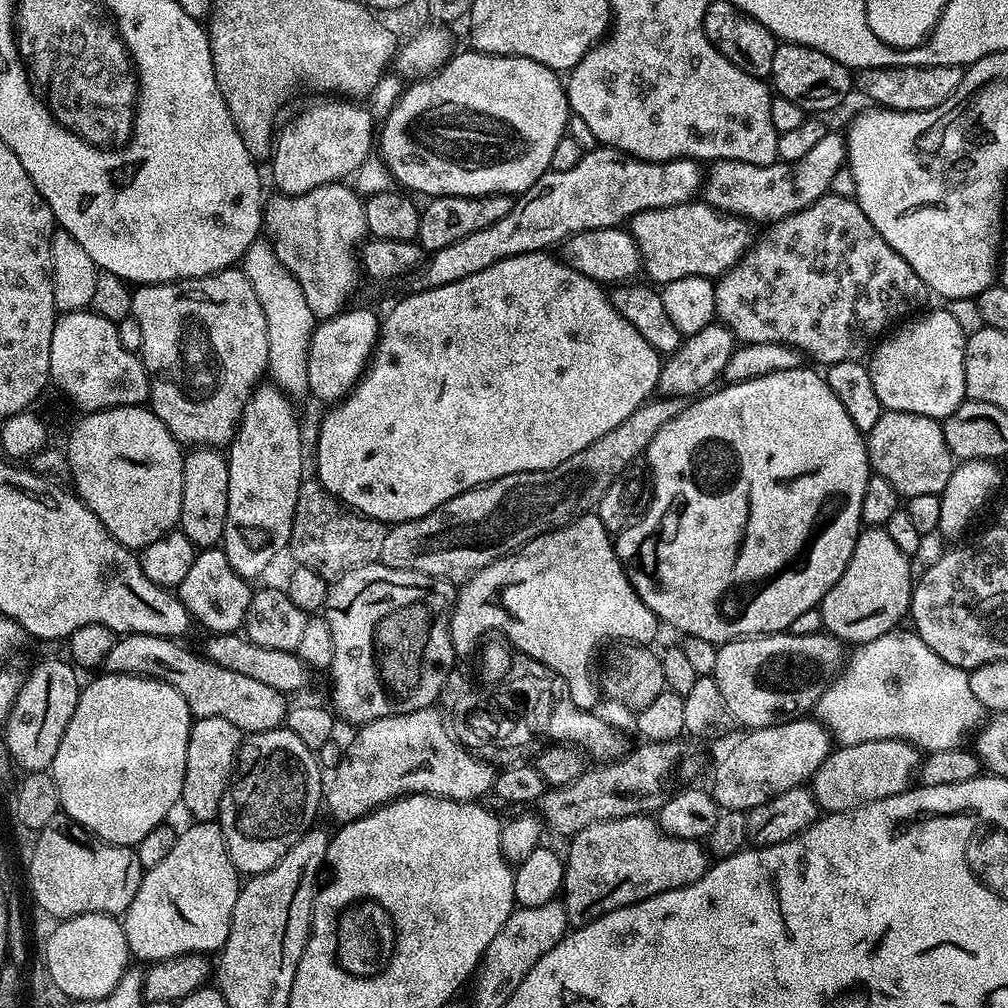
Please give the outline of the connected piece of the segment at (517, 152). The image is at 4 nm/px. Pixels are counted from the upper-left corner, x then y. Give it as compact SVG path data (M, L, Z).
M467 50L461 56L453 55L441 68L433 72L427 78L417 79L409 83L396 100L396 105L383 117L378 128L378 156L386 165L391 179L396 180L401 189L409 193L421 192L424 198L438 196L494 196L497 194L519 194L534 186L542 174L552 167L554 150L558 142L568 131L568 119L570 109L568 106L568 94L563 79L553 70L542 66L542 62L534 62L530 58L518 58L517 56L491 56L488 52Z

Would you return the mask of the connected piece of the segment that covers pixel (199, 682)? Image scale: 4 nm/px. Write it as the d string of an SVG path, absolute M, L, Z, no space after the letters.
M133 632L121 635L117 639L114 646L110 646L110 652L106 654L102 668L105 673L115 674L118 676L150 676L154 680L161 680L166 682L170 686L174 686L174 690L178 690L178 694L182 694L182 698L186 698L186 706L192 711L193 717L196 720L201 720L202 718L226 718L226 722L234 722L234 726L238 726L241 730L241 733L251 734L253 732L265 732L271 728L281 727L286 720L286 700L285 693L274 690L274 686L266 686L262 682L257 682L254 678L246 678L246 674L238 674L234 670L226 670L222 666L218 666L215 662L208 659L207 655L201 654L200 656L196 652L191 652L188 648L183 648L180 645L181 641L176 638L169 638L167 636L151 636L150 634L134 634Z

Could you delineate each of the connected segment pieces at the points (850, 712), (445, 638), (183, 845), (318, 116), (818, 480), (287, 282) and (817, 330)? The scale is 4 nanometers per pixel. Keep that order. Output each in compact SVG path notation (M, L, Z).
M900 631L887 632L859 645L844 671L817 702L815 715L841 745L867 740L907 740L928 754L961 747L964 736L976 732L986 720L986 709L974 698L974 690L970 690L968 672L938 658L915 631Z
M379 562L336 577L328 589L322 615L328 621L330 634L334 634L330 675L336 687L332 692L337 708L335 711L341 717L344 715L355 726L363 726L371 720L394 714L410 714L437 703L436 699L442 696L449 674L458 664L451 634L456 593L451 580L401 568L388 568Z
M219 823L189 825L177 835L174 850L158 866L145 871L134 902L122 914L129 953L135 959L148 960L149 965L179 956L219 953L230 934L241 877L230 862Z
M320 98L317 104L304 108L284 128L284 133L277 135L274 140L274 151L271 153L272 180L279 191L285 196L306 194L323 184L335 184L351 177L360 171L365 160L374 152L374 117L367 107L351 104L348 98Z
M801 366L794 370L778 370L746 382L725 383L723 387L717 387L689 403L683 412L654 434L646 453L648 464L652 467L652 505L640 521L637 519L630 523L614 540L620 559L626 562L628 581L642 602L650 606L657 620L667 627L669 624L677 628L684 636L706 638L706 642L717 646L746 636L785 631L794 618L819 605L830 586L842 578L842 570L846 570L846 562L850 562L850 554L854 554L856 539L862 531L862 494L866 494L866 482L870 475L865 433L850 422L850 414L846 414L842 402L838 402L834 390L830 390L827 379L821 373L819 376L814 369Z
M257 242L249 246L242 261L242 270L250 286L254 286L254 294L258 294L258 302L262 302L262 310L266 314L271 379L277 387L283 388L289 394L300 391L303 393L308 387L306 362L314 327L314 317L306 302L306 294L302 294L302 286L298 286L298 282L281 266L276 255L272 253L272 245L267 242Z
M833 194L823 196L810 206L806 206L806 210L790 214L785 220L775 221L771 228L768 236L761 241L759 239L731 271L715 281L716 315L719 323L727 324L735 332L737 341L745 344L788 344L792 348L799 348L807 355L809 352L810 355L821 360L821 365L824 366L847 360L860 360L869 355L877 338L883 337L886 330L891 329L901 318L907 317L913 311L912 307L916 307L916 310L923 309L925 307L923 304L927 302L928 296L930 297L929 287L911 268L911 264L902 258L902 254L896 253L886 242L886 239L878 234L878 230L874 230L870 218L866 218L866 214L862 214L855 199L838 197Z

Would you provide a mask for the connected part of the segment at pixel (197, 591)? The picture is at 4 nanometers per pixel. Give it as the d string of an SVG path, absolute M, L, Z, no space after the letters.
M213 546L197 551L194 566L190 566L186 578L182 578L182 582L178 586L178 595L180 601L186 606L189 617L201 620L212 634L236 634L244 627L244 619L248 614L248 608L252 602L254 593L253 585L245 577L236 573L234 566L230 566L230 562L226 558L223 547Z

